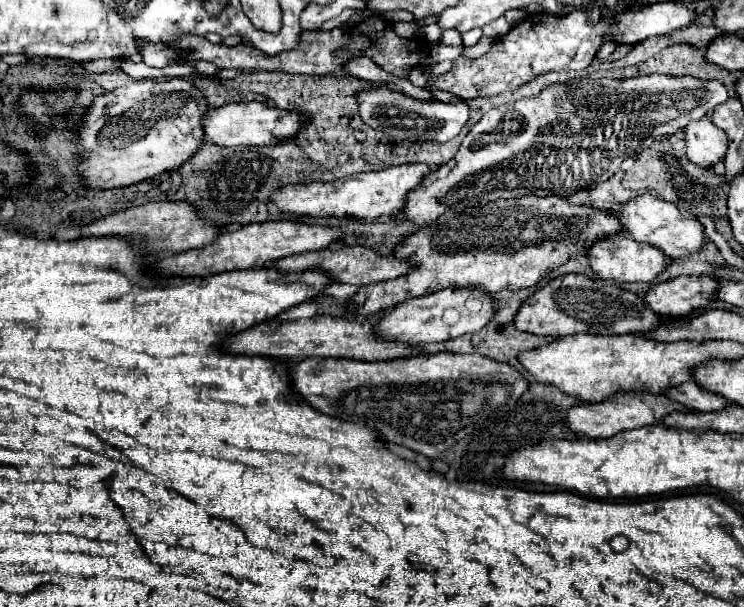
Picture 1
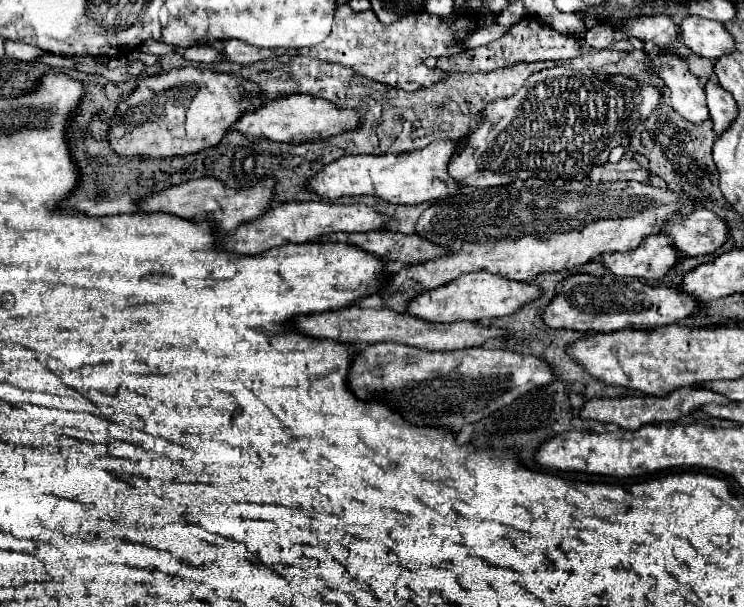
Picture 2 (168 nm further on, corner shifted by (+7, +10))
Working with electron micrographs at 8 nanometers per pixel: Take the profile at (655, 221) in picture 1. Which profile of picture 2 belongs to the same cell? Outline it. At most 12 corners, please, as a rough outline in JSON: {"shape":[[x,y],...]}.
{"shape":[[709,209],[675,215],[663,231],[685,255],[711,255],[727,225]]}

